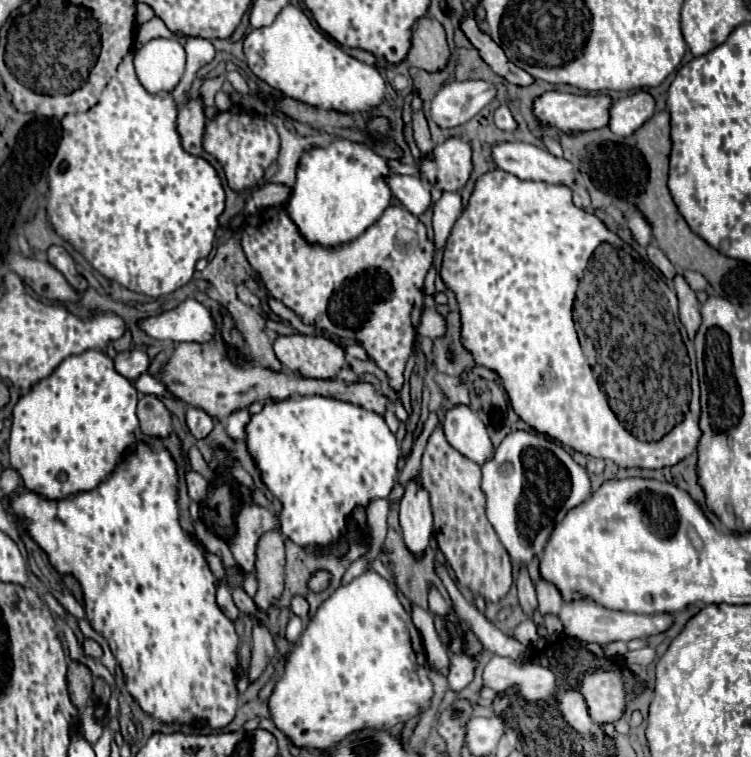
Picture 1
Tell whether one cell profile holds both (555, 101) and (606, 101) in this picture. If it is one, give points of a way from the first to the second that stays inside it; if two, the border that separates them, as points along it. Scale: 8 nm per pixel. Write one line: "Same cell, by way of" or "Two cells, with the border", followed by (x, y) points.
Same cell, by way of (570, 99)

